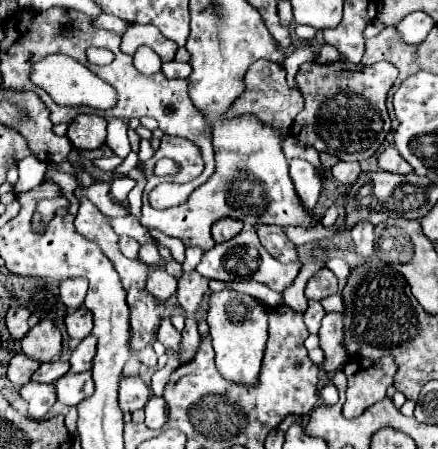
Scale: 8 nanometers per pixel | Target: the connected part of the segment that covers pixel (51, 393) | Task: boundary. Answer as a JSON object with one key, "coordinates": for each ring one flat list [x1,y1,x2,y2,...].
{"coordinates":[[33,380,25,384,19,394,29,404,29,418,37,418,37,420,43,418,57,400,53,384,37,384]]}

